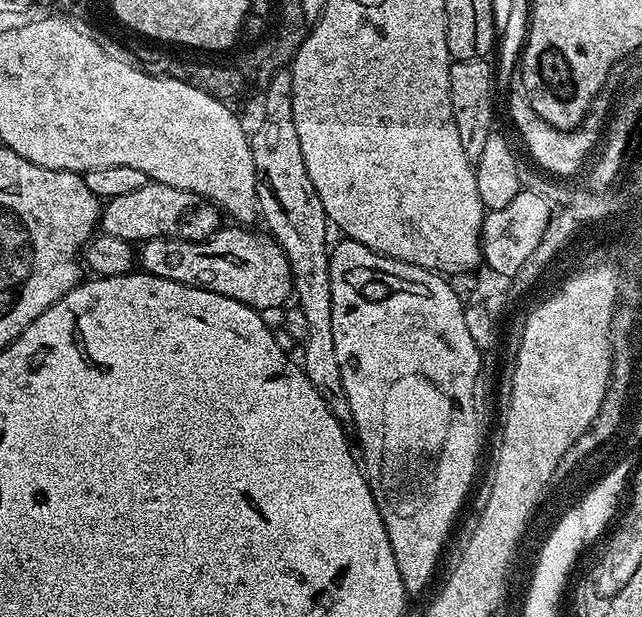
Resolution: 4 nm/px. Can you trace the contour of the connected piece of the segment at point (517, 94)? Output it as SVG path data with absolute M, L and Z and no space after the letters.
M518 78L512 79L510 86L510 100L508 108L510 110L510 118L522 138L531 158L544 170L552 173L552 176L560 177L564 172L564 160L576 160L584 150L588 150L588 144L596 144L598 136L606 132L610 126L610 119L613 110L612 88L604 85L600 88L598 95L592 100L591 106L588 108L587 115L579 127L573 129L548 128L536 113L532 111L532 107L528 102L526 90Z

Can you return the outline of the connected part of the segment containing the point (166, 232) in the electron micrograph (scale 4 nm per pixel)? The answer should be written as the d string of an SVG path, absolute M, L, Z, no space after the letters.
M149 182L146 186L142 186L142 190L134 190L130 194L122 194L122 198L107 201L100 213L98 228L105 236L113 236L114 238L122 238L133 242L143 242L154 238L162 238L163 236L167 240L202 241L207 236L212 236L216 233L216 229L221 227L221 224L222 213L219 207L213 204L211 200L202 198L198 194L190 194L186 190L178 190L174 186Z

